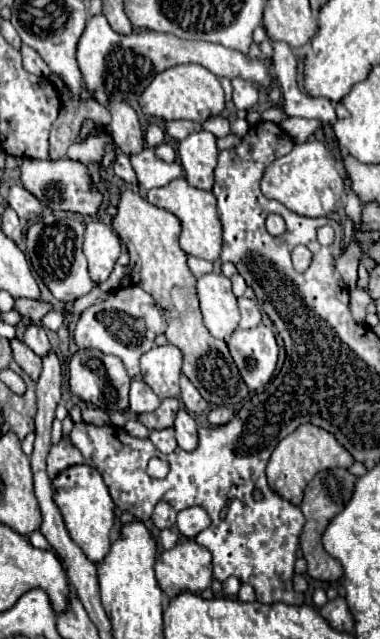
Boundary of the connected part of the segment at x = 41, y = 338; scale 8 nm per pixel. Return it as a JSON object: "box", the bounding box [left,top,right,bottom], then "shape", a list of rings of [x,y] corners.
{"box":[24,326,50,358],"shape":[[[28,326],[26,332],[24,332],[24,344],[34,352],[38,354],[40,358],[48,356],[50,352],[50,342],[48,342],[48,334],[42,326]]]}

